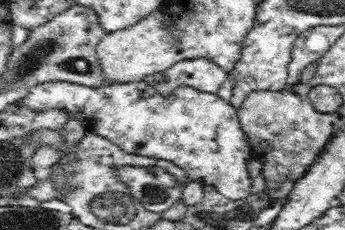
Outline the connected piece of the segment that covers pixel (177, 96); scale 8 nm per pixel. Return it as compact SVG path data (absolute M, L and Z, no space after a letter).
M145 80L107 83L100 87L47 81L31 87L20 103L33 112L51 108L64 110L70 119L78 120L86 132L108 139L126 153L170 160L187 171L190 182L211 184L231 200L251 194L246 160L253 153L246 140L248 136L243 133L237 109L217 93L180 86L170 95L163 95Z

